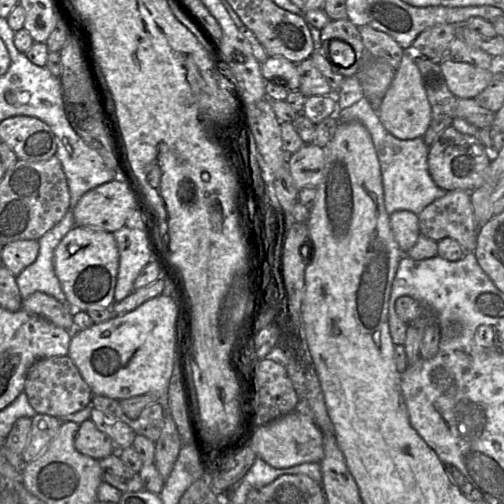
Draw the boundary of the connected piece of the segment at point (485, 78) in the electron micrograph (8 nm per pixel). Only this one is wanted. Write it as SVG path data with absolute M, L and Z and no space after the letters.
M448 58L439 65L449 90L459 99L475 98L489 85L494 76L494 69L482 69Z

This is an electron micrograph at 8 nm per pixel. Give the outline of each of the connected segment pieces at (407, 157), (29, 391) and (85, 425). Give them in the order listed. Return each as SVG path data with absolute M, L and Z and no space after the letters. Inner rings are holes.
M363 97L346 109L337 110L335 116L339 122L360 122L371 134L381 167L385 209L389 214L395 211L406 210L419 215L426 206L448 192L439 188L429 173L429 147L425 144L423 137L413 140L401 140L393 136L383 126L378 112L367 98Z
M68 355L35 361L27 371L24 392L30 405L38 414L57 418L83 410L92 403L93 398L90 387Z
M85 420L79 425L74 446L78 452L96 460L101 460L116 451L111 438L101 432L92 420Z

